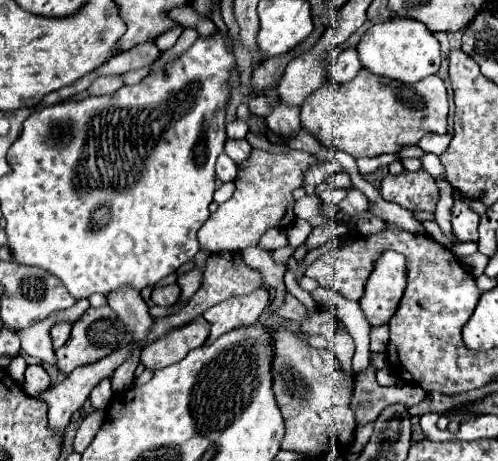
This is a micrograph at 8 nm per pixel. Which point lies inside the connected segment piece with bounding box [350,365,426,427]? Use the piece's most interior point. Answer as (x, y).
(369, 399)

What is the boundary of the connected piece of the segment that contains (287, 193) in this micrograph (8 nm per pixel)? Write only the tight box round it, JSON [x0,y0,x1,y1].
[198,149,320,253]

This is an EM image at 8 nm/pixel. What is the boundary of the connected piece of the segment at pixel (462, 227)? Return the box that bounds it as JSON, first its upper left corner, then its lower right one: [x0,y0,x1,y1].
[452,197,480,243]

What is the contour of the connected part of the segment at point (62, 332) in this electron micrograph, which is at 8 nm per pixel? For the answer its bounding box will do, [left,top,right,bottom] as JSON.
[50,323,71,351]

